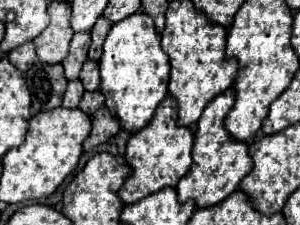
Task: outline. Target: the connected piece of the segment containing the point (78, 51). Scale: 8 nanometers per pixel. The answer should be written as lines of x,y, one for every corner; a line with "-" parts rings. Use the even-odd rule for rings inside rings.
79,32
73,36
71,40
71,48
67,58
63,60
63,68
65,68
65,78
67,80
77,80
83,62
87,60
87,50
91,44
91,36
89,32

